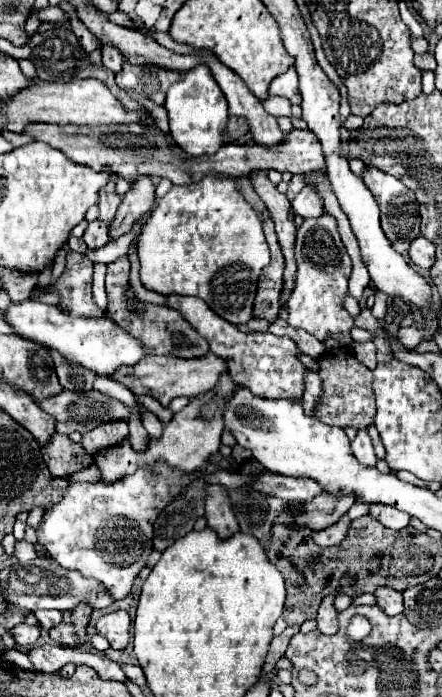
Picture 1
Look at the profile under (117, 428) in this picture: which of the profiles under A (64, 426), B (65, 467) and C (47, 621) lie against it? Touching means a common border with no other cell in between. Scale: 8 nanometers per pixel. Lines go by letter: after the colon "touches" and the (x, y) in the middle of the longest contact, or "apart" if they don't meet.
A: touches (105, 422)
B: touches (85, 450)
C: apart

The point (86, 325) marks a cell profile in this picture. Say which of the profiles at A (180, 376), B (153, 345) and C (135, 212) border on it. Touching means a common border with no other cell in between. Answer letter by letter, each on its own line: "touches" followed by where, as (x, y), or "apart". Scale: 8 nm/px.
A: touches (129, 366)
B: touches (127, 331)
C: apart

